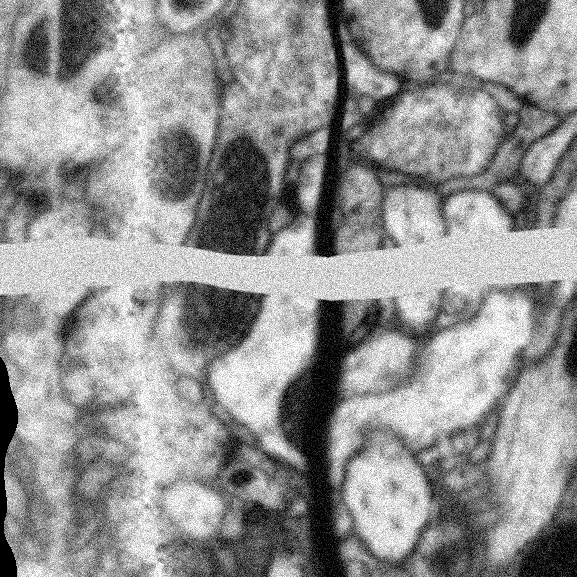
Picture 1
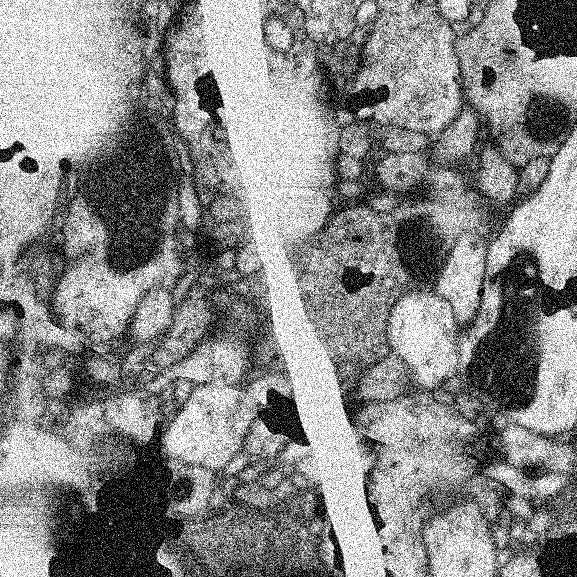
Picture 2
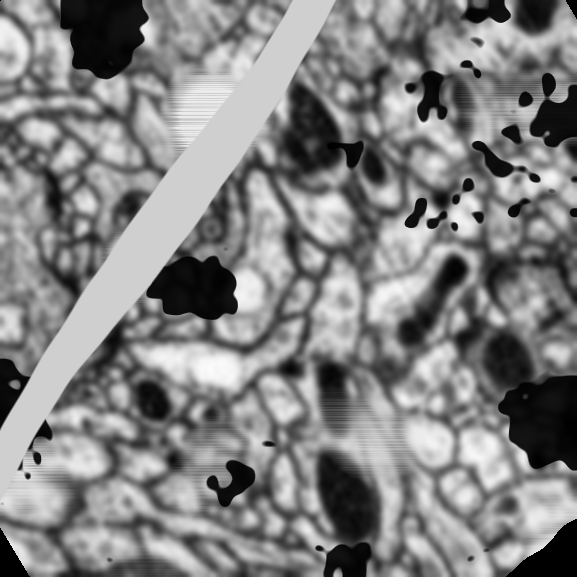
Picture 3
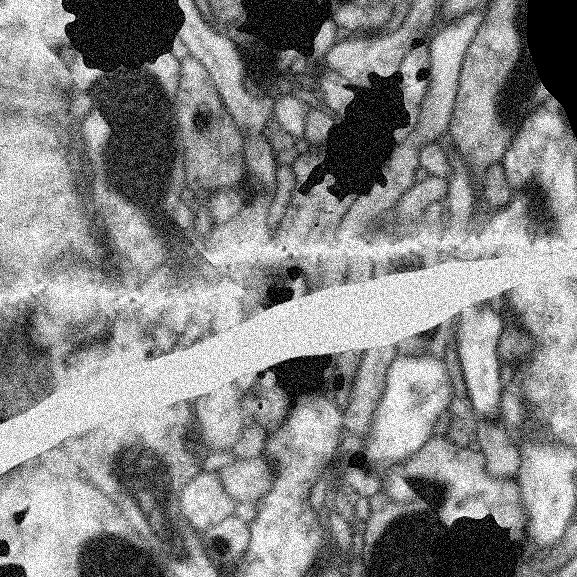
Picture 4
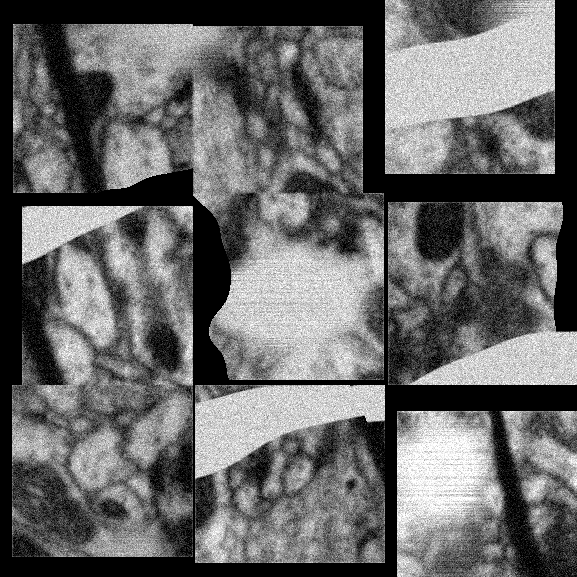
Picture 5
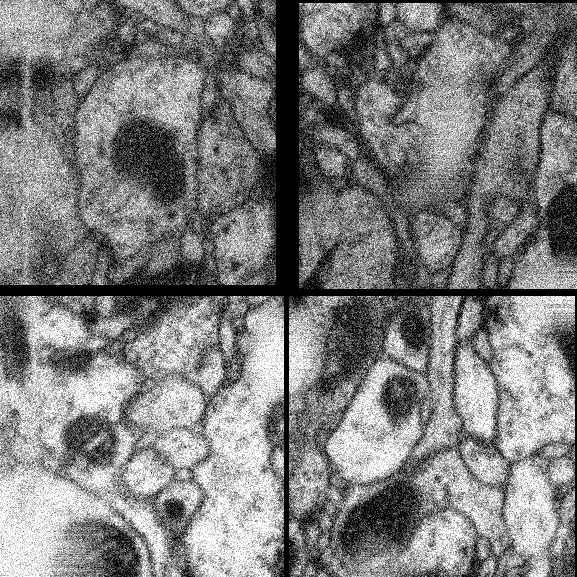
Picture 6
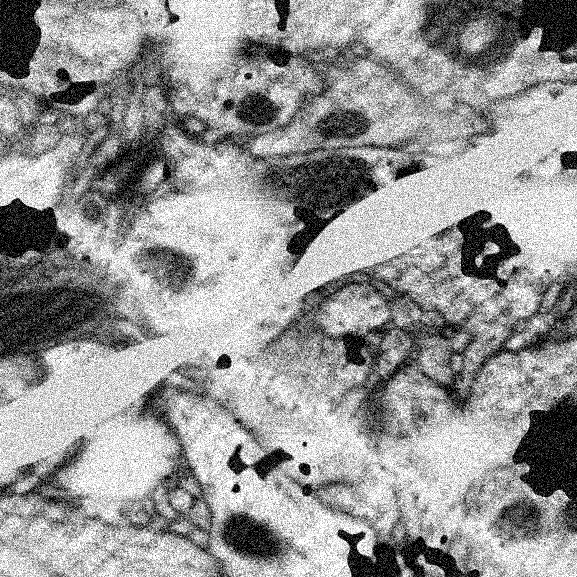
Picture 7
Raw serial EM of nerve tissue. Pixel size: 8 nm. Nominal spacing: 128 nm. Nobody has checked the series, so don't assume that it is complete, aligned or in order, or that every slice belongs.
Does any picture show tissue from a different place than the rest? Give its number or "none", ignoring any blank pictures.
3

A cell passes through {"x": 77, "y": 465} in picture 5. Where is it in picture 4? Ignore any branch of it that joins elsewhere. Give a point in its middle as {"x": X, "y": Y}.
{"x": 208, "y": 503}

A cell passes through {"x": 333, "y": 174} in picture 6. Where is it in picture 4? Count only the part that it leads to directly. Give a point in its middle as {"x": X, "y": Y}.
{"x": 292, "y": 116}

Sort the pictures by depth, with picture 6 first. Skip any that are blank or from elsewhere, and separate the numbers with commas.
6, 4, 5, 2, 7, 1

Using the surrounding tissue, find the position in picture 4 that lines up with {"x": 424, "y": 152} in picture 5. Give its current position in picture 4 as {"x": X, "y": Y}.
{"x": 36, "y": 226}

